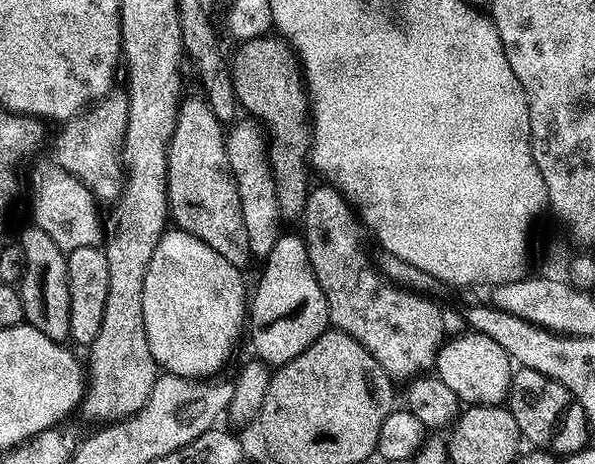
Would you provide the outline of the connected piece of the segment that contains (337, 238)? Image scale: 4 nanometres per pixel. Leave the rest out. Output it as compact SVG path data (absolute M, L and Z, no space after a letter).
M311 187L310 197L304 206L304 214L300 217L300 235L306 242L316 282L320 282L320 290L324 290L330 324L337 331L356 338L356 342L360 342L360 346L364 346L364 350L368 350L368 354L372 354L372 358L376 358L376 362L384 366L390 379L395 382L401 380L410 382L429 373L437 365L438 349L446 336L440 308L437 308L434 305L437 303L429 297L417 296L405 288L395 287L378 271L361 248L363 233L360 231L360 221L350 204L335 188L321 187Z

